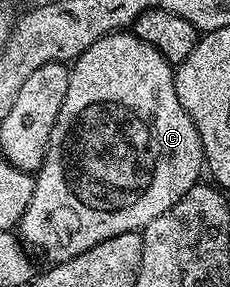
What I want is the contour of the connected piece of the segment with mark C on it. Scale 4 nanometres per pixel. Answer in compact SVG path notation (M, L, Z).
M131 31L108 33L106 37L100 37L98 41L91 43L91 47L87 47L87 51L83 51L83 55L79 55L77 60L72 62L67 95L63 95L63 107L59 107L57 122L49 136L49 146L45 149L45 158L40 169L35 173L35 191L31 195L31 203L27 203L27 211L23 211L23 219L19 226L19 236L22 242L34 254L42 253L47 259L46 262L49 263L66 261L75 259L75 255L83 255L83 251L95 247L95 243L103 243L103 239L143 231L151 223L151 219L159 219L163 211L175 207L191 191L193 185L202 180L201 173L203 175L203 170L206 168L203 143L200 142L195 123L191 121L187 111L179 103L174 70L169 60L159 55L159 51L151 47L151 43L143 43L143 39L139 39Z

